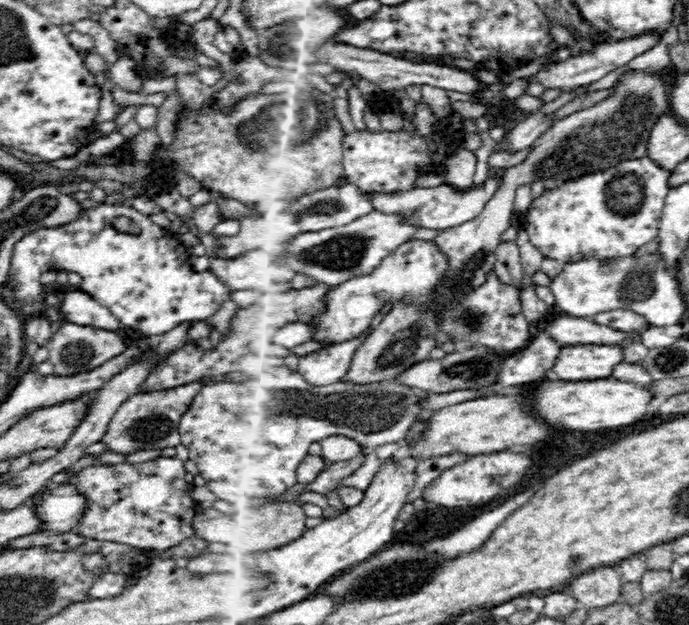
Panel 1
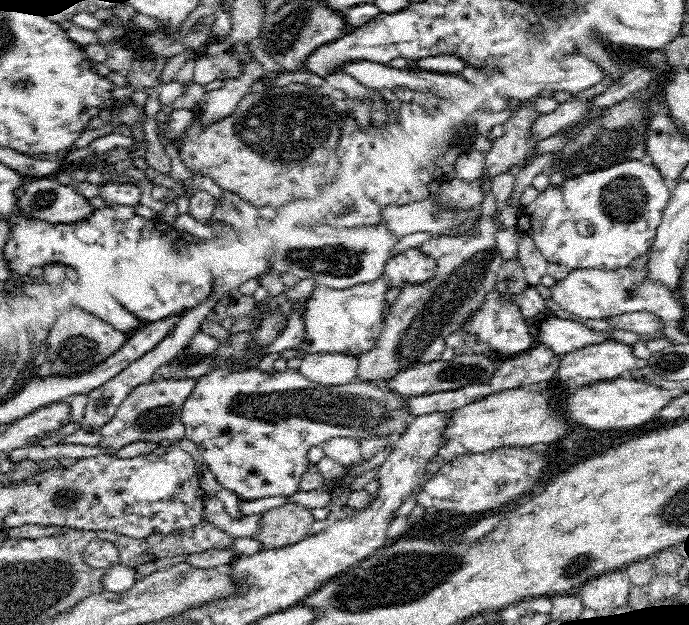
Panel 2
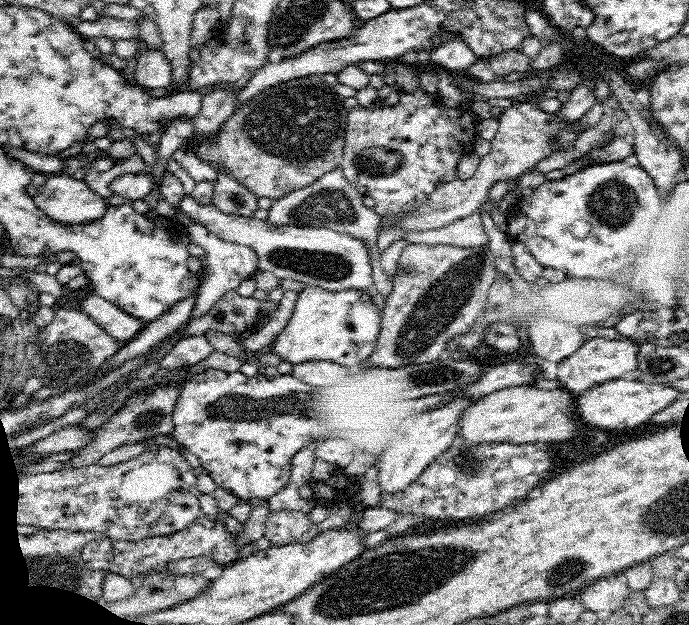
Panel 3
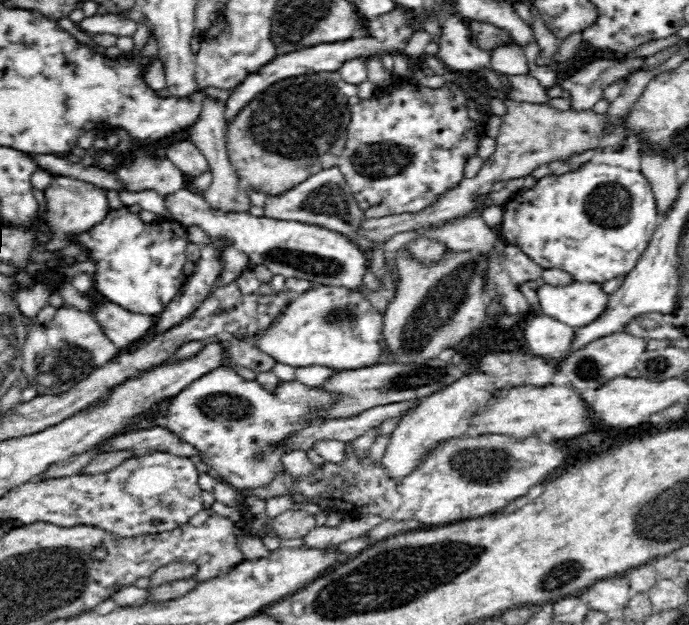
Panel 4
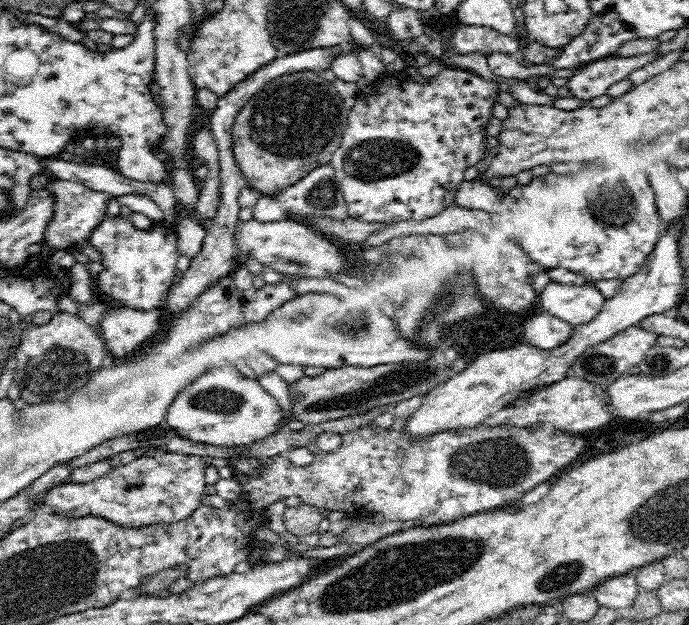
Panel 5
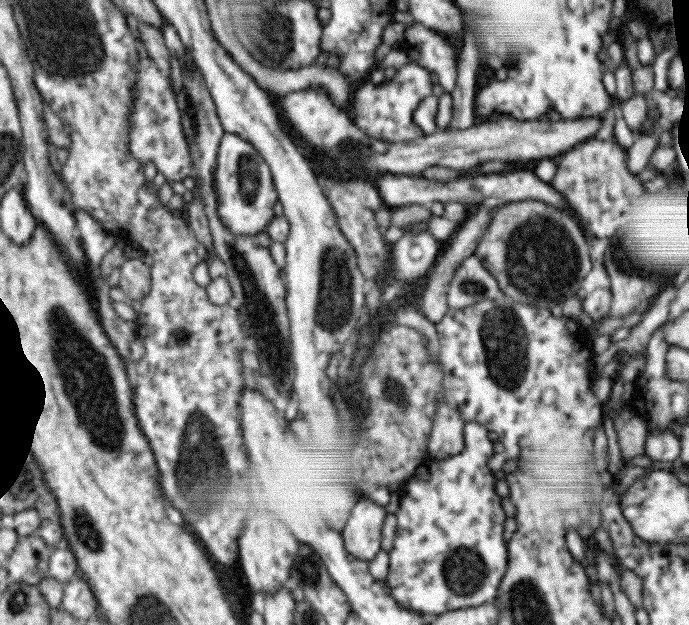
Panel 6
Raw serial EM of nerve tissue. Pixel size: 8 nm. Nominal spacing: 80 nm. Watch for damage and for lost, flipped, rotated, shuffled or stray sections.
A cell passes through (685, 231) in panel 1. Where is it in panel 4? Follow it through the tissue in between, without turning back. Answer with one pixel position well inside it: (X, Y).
(652, 287)

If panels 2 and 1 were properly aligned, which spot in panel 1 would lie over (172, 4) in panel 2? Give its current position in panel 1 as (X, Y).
(176, 7)

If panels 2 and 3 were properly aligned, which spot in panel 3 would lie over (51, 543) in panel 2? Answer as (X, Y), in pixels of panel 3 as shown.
(46, 546)

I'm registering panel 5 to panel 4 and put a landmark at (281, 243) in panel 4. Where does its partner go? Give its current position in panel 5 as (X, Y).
(276, 245)

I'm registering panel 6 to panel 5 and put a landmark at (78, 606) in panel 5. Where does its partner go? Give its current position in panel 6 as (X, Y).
(33, 59)

